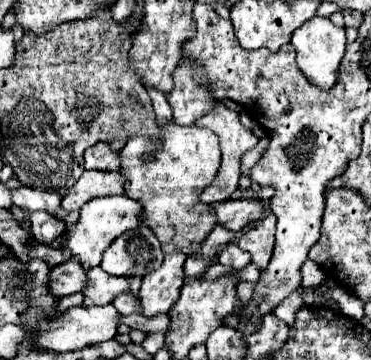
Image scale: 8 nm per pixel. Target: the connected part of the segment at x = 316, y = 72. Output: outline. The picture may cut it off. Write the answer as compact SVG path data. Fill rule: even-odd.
M315 16L309 22L305 22L301 28L293 32L291 44L297 50L297 68L301 74L317 88L321 90L331 90L337 82L339 74L339 62L345 54L345 28L335 26L329 18Z

